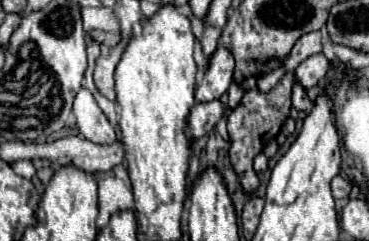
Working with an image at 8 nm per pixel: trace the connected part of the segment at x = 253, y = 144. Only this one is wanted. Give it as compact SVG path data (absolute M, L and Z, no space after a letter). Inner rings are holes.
M287 72L275 88L271 88L269 92L261 92L259 88L251 88L243 100L239 102L239 106L235 110L231 110L229 118L227 118L227 130L229 130L229 138L231 138L231 150L229 150L229 158L231 158L231 166L237 172L237 176L241 178L241 186L245 194L251 194L259 188L259 176L253 170L253 158L265 148L265 144L269 140L273 140L279 134L279 128L285 124L285 120L291 114L291 88L295 84L295 76L293 72Z

